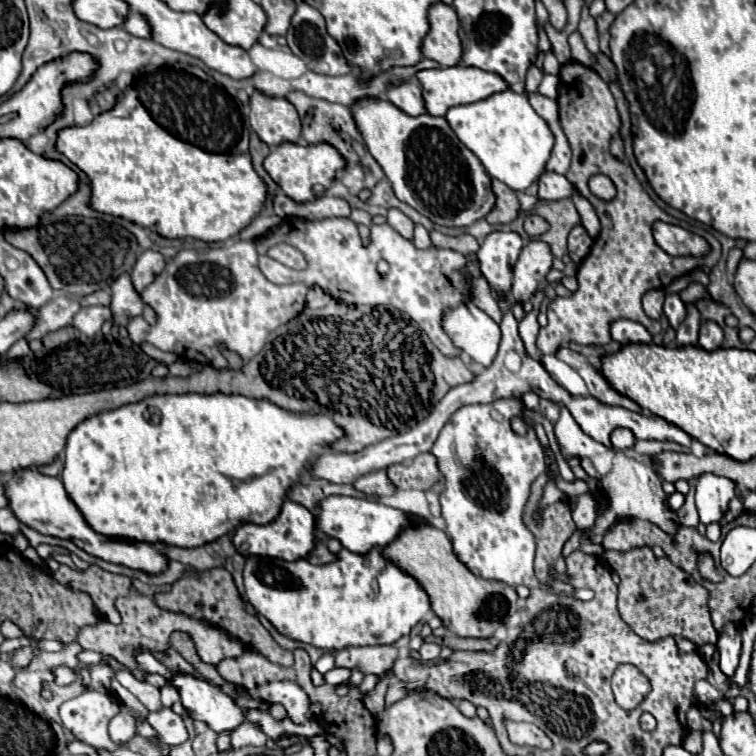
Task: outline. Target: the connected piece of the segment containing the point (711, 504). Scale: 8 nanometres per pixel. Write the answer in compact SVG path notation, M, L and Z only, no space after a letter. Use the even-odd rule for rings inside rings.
M700 474L696 484L696 508L700 522L718 522L728 510L728 502L738 496L734 482L716 474Z

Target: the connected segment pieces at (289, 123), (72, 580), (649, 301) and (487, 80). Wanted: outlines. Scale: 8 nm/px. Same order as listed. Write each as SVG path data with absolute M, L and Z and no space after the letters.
M260 90L250 96L250 124L268 146L298 142L300 138L300 118L294 106L286 98L266 98Z
M60 566L54 572L54 578L60 584L66 584L74 590L88 592L104 620L108 620L112 624L120 622L120 614L114 608L114 600L118 596L130 596L132 584L130 584L128 576L110 574L98 566L90 566L84 572L74 572L68 566Z
M650 290L644 294L642 298L642 304L644 304L644 312L658 320L662 316L662 304L664 304L664 290Z
M446 66L446 68L432 68L432 70L418 70L416 72L418 82L422 84L422 98L428 114L432 116L444 116L448 108L460 106L460 104L470 104L488 98L494 92L508 90L508 84L492 72L478 70L474 66Z

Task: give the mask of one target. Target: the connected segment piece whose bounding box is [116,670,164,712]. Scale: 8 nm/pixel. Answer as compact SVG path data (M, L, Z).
M120 670L116 672L116 680L128 688L150 712L154 710L162 710L162 702L160 702L160 688L152 682L152 680L164 680L160 674L154 674L154 672L146 672L144 680L136 678L134 674L126 672L126 670Z

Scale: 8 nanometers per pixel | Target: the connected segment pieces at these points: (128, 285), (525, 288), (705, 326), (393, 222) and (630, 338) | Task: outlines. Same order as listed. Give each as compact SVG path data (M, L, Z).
M130 272L116 278L110 288L112 288L112 304L110 304L110 308L112 308L116 324L124 326L128 322L128 318L134 318L134 316L142 314L144 302L142 302L142 296L134 290Z
M530 240L514 266L514 278L512 278L512 296L516 302L526 302L536 292L538 284L544 280L544 276L552 268L552 250L542 240Z
M702 322L700 324L700 340L698 344L704 350L716 350L720 344L724 344L724 332L716 322Z
M390 208L390 210L388 210L388 224L390 224L400 236L404 236L406 240L412 240L414 224L412 224L412 220L410 220L404 212L400 212L398 208Z
M618 318L610 324L610 336L612 340L620 342L622 346L626 344L650 344L652 342L652 336L648 334L648 330L634 322L634 320L628 320L628 318Z

